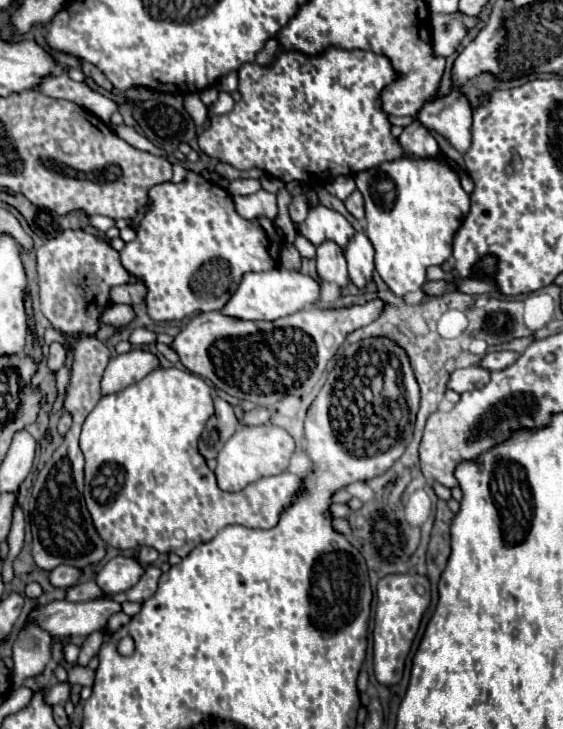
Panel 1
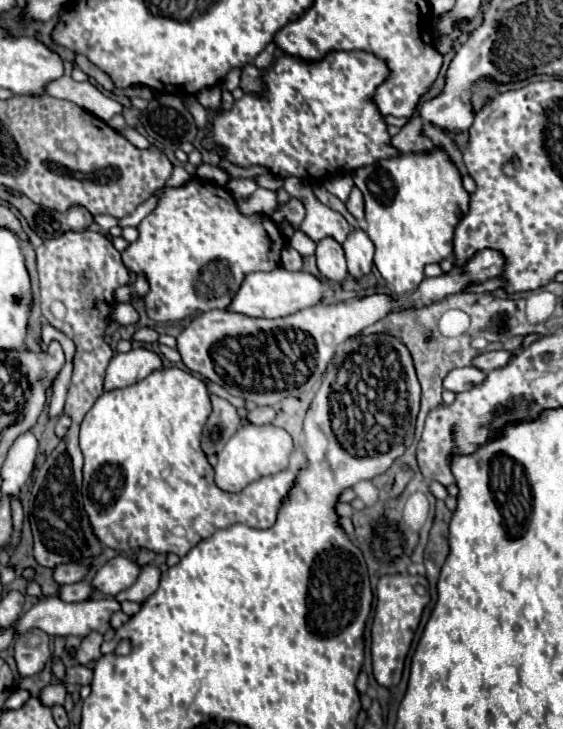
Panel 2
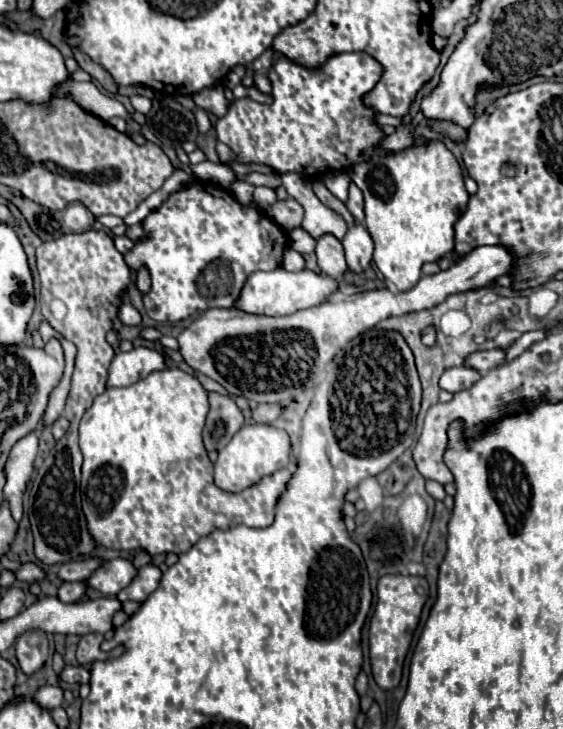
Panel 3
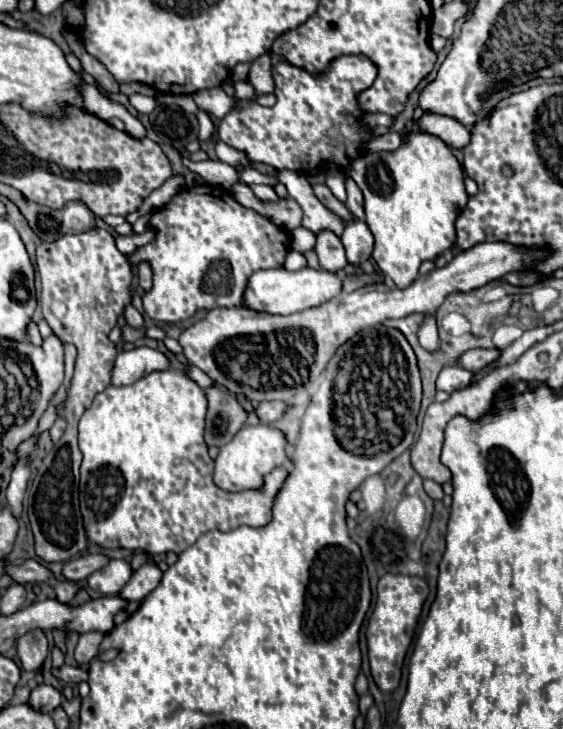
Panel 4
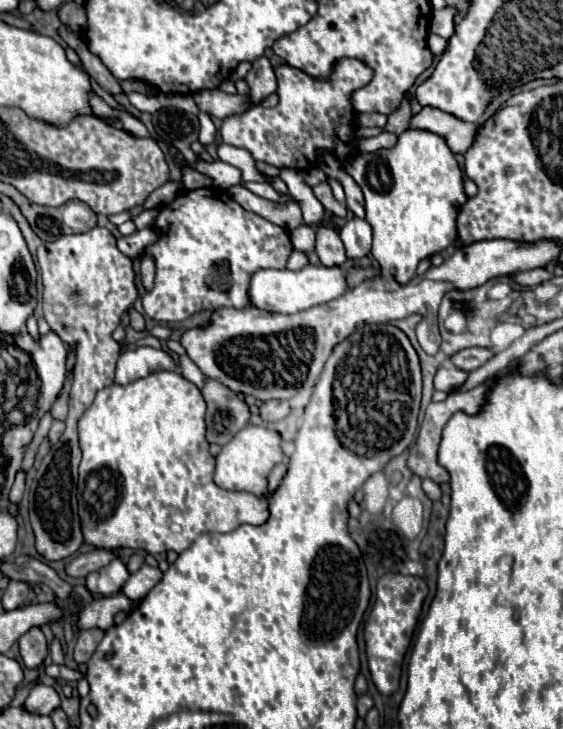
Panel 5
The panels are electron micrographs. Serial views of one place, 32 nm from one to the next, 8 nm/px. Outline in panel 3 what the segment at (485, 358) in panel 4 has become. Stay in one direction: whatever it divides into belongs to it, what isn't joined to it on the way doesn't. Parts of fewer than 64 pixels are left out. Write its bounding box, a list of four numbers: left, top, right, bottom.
[466,350,506,374]

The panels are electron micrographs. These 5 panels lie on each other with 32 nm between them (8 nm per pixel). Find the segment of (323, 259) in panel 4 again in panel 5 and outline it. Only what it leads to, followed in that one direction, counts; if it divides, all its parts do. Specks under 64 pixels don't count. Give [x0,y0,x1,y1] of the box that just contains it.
[316,226,346,268]

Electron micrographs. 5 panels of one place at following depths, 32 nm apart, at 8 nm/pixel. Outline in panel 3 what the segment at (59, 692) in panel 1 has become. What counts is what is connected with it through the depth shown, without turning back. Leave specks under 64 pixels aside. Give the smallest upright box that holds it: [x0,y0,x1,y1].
[34,686,64,710]

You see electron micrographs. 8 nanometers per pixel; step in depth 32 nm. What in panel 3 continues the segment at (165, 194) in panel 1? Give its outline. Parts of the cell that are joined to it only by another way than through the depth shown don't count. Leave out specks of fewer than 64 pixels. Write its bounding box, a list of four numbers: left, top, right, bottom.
[124,182,289,322]

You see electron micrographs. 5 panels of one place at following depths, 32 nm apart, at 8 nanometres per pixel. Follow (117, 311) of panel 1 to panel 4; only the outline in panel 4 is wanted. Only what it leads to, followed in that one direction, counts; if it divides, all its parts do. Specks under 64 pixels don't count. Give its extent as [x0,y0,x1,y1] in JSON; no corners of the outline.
[124,304,142,328]

